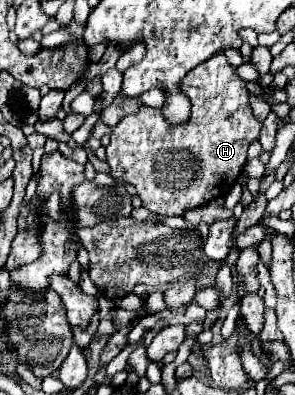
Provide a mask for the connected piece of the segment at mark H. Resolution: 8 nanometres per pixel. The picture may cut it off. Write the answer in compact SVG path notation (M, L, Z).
M224 51L210 57L206 63L194 67L184 77L182 85L184 95L188 95L192 103L188 123L170 125L166 123L166 117L162 117L160 109L144 105L136 115L124 117L122 123L112 129L112 141L106 147L106 161L112 167L112 175L118 181L126 179L128 183L132 183L146 209L168 217L182 217L190 209L202 207L212 199L224 197L242 173L248 145L258 139L262 129L262 121L258 121L252 113L250 91L246 89L246 81L236 75L236 69L226 61Z

